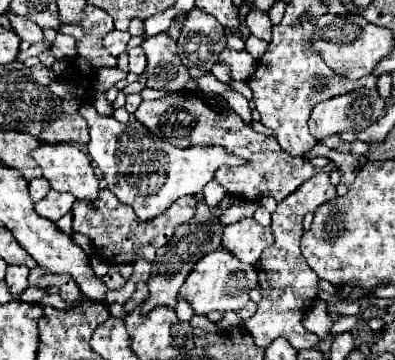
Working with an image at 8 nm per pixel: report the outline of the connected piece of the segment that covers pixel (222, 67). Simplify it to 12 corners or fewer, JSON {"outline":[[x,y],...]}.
{"outline":[[225,63],[213,65],[213,73],[221,83],[233,81],[231,67]]}

